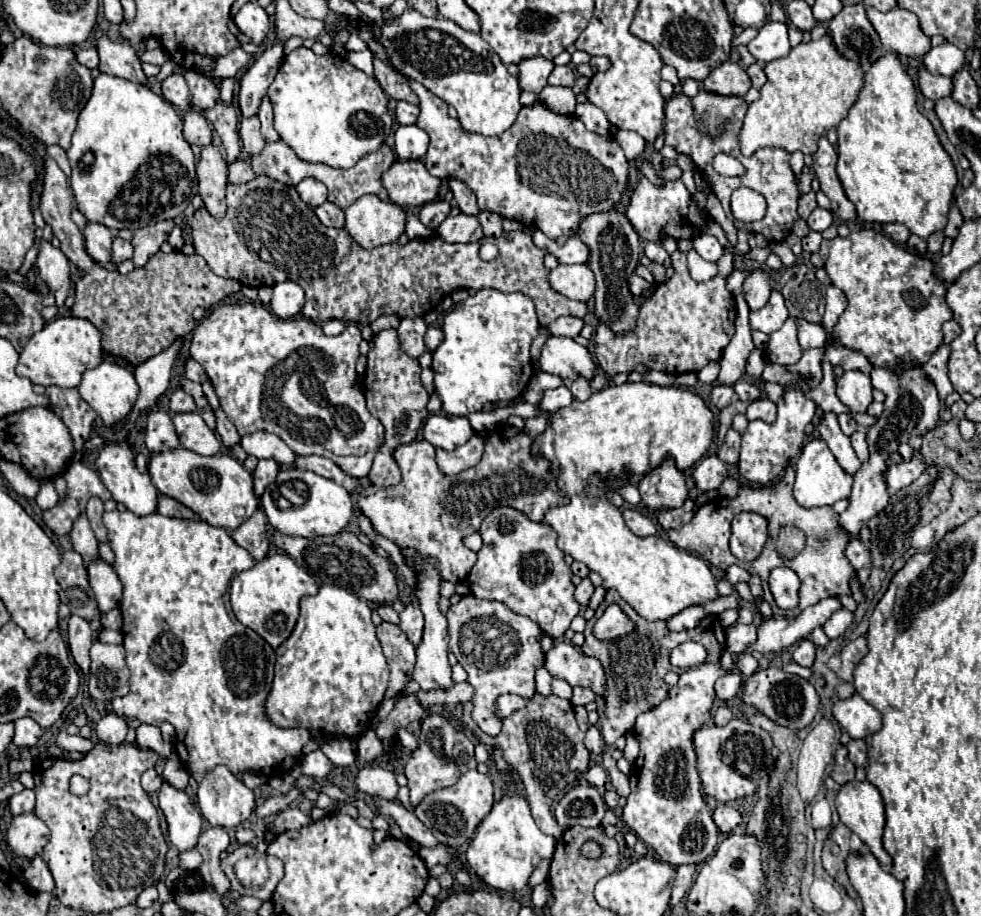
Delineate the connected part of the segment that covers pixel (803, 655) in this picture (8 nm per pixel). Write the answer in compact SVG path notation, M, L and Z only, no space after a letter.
M801 640L793 650L793 660L801 666L811 666L815 660L815 644L811 640Z

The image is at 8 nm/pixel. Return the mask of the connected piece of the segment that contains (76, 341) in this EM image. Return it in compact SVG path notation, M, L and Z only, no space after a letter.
M57 318L49 322L41 332L35 332L19 356L15 372L29 378L31 384L75 388L81 382L81 374L101 362L101 334L83 318Z

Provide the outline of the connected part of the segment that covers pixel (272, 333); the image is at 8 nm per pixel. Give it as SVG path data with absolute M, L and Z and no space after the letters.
M260 301L242 305L225 303L217 306L195 328L189 352L207 372L223 412L241 436L257 430L273 432L295 454L325 456L345 474L359 480L369 474L371 462L385 440L383 424L369 414L365 396L359 390L353 390L353 380L357 376L355 362L359 358L357 348L361 340L361 330L353 322L349 322L339 336L329 338L319 324L307 318L281 320Z

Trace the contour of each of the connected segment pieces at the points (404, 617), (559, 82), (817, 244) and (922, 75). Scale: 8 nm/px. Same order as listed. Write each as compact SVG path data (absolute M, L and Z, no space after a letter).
M407 604L405 610L399 614L399 618L401 618L399 626L407 634L407 638L411 638L411 642L417 646L421 642L423 624L425 624L425 618L423 618L423 612L421 612L419 604Z
M555 66L555 70L549 76L549 86L573 86L575 74L569 66Z
M809 232L803 240L801 240L801 244L803 244L803 250L805 252L809 252L809 254L813 254L813 252L819 252L819 248L821 248L821 234L819 232Z
M919 68L917 80L919 80L919 88L925 98L939 100L951 94L953 84L951 84L951 78L947 76L935 76L935 74L929 74L925 68Z

